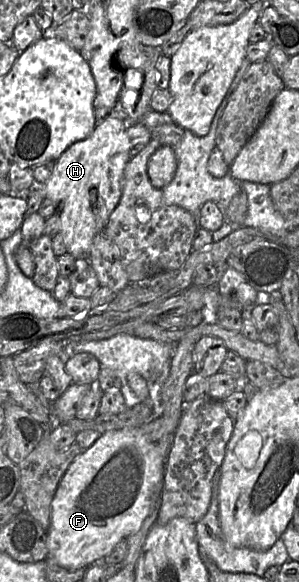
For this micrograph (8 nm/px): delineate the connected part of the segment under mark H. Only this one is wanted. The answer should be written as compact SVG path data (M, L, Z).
M117 118L99 120L87 138L70 145L55 161L46 182L34 181L31 187L31 190L43 190L45 197L53 201L55 214L60 217L60 234L67 252L75 259L89 260L94 238L104 231L120 201L124 170L131 158L127 126L128 123Z

